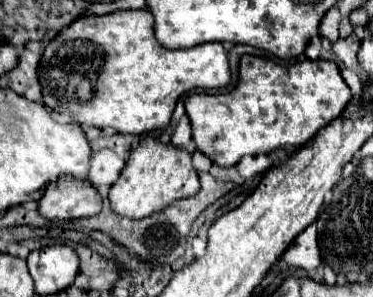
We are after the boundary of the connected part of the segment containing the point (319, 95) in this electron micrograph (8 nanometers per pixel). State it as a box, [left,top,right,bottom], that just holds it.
[184,56,352,168]

